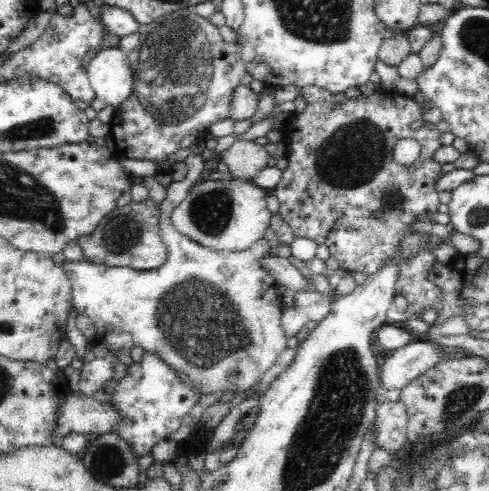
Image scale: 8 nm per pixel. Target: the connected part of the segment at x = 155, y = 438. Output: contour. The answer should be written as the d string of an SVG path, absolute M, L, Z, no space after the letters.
M144 353L140 364L132 363L127 367L124 378L116 381L112 388L113 398L110 402L121 414L121 421L115 430L130 446L135 456L150 454L152 446L167 440L170 434L174 434L185 414L198 402L198 393L192 389L188 379L177 376L160 360L160 357Z

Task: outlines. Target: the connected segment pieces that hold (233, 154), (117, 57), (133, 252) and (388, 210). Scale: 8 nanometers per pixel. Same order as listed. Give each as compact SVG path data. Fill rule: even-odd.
M248 140L233 143L220 156L229 172L241 180L254 177L267 166L269 160L265 146Z
M119 46L98 50L86 68L95 96L115 109L132 95L130 61Z
M151 198L142 203L131 202L109 212L98 224L92 236L82 236L77 243L82 247L85 260L109 267L133 267L137 271L158 268L167 258L167 250L161 240L159 219L161 209Z
M308 86L301 89L301 96L305 101L306 107L302 113L289 114L286 120L286 126L282 132L282 142L285 144L286 155L288 161L288 168L283 171L276 188L270 193L278 199L280 203L279 214L284 218L284 222L292 229L294 237L296 238L310 238L318 244L327 244L331 252L339 262L340 272L364 272L368 275L374 274L380 264L394 256L398 252L398 244L406 237L412 234L408 231L408 226L414 224L416 221L431 222L430 214L436 212L438 206L438 193L436 193L436 180L441 176L441 165L432 159L433 153L440 148L441 132L434 124L419 124L418 121L422 119L421 108L414 103L410 97L400 95L398 92L387 92L382 88L378 92L372 94L368 98L358 98L358 100L348 100L344 93L331 94L329 90ZM414 139L420 143L421 152L419 158L410 165L400 165L394 160L392 150L396 146L396 142L400 140Z

